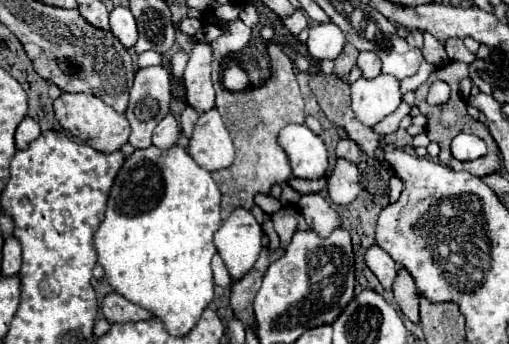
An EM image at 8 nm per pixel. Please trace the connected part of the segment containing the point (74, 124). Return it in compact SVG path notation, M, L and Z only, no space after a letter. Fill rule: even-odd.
M62 93L54 101L54 115L62 129L70 131L74 137L86 141L91 147L103 153L114 153L124 143L128 143L130 123L124 115L116 113L110 105L90 93Z

